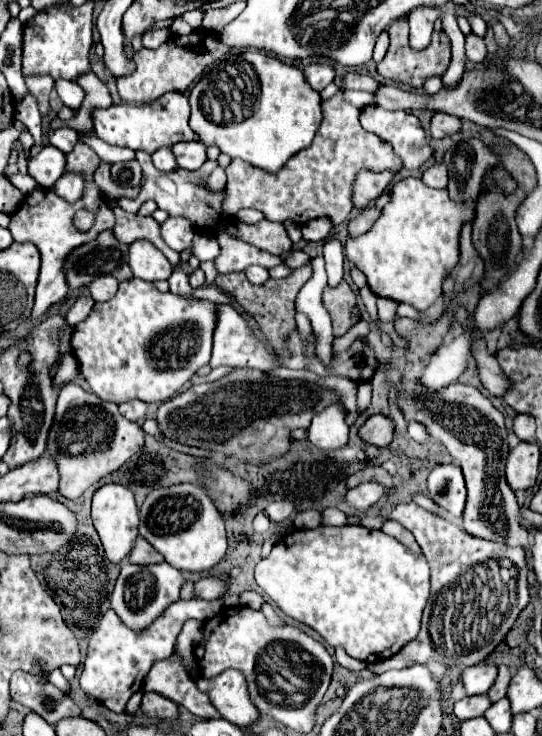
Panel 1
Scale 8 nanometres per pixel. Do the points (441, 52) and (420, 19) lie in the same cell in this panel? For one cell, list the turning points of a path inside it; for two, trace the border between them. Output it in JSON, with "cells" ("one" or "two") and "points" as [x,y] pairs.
{"cells":"two","points":[[407,18],[408,25],[410,26],[410,45],[416,51],[427,49],[427,46],[432,42],[432,35],[434,33]]}

